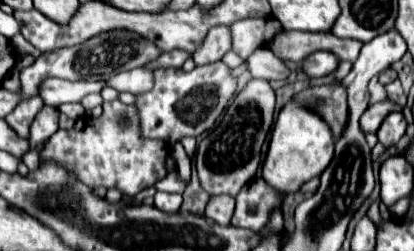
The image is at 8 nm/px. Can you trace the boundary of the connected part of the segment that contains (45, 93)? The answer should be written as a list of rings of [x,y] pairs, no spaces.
[[[46,78],[40,84],[40,98],[48,106],[60,106],[64,102],[80,102],[86,94],[100,92],[104,82],[70,82],[60,78]]]

